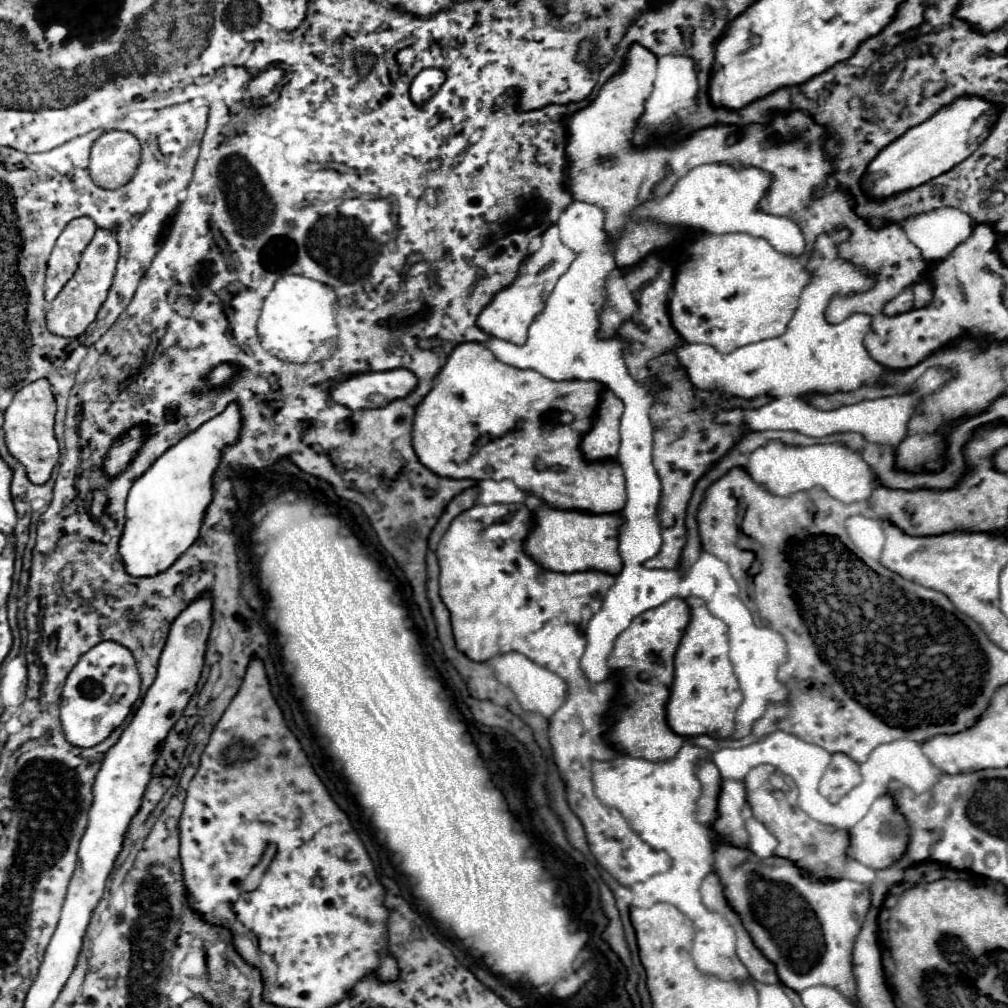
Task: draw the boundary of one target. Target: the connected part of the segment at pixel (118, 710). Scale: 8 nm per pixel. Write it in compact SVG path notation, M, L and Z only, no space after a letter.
M103 641L89 649L71 669L61 693L61 723L67 741L75 747L93 747L107 739L129 715L139 697L139 673L131 651L115 641Z

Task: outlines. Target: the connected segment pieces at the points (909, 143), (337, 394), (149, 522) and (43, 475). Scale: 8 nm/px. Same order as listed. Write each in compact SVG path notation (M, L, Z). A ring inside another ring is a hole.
M963 95L953 99L949 105L943 105L927 121L911 127L905 135L887 145L867 167L863 175L863 189L875 197L883 199L893 193L919 187L933 177L949 171L963 159L967 159L987 137L997 121L1001 105L995 105L979 95Z
M407 369L365 371L349 375L329 385L329 395L335 403L349 409L383 407L395 399L407 397L417 385L417 377Z
M231 403L223 413L217 417L209 419L203 423L199 429L191 431L187 437L183 437L177 445L169 447L131 487L129 497L127 497L127 515L125 515L125 527L121 533L119 541L119 553L125 565L125 571L131 577L153 577L163 571L167 571L197 539L201 521L205 515L207 505L211 503L213 497L213 487L211 487L211 477L219 465L221 459L221 449L225 445L231 445L237 441L241 429L241 415L239 407Z
M37 379L31 385L25 385L23 389L19 389L5 411L3 429L5 429L7 447L13 453L13 457L17 457L25 465L27 477L35 485L47 483L53 467L59 463L59 443L53 433L55 413L57 413L57 405L47 379Z

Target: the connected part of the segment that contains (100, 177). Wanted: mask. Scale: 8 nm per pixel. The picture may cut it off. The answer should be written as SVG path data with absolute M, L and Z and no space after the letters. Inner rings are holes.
M125 131L103 133L93 149L89 171L93 181L103 189L117 189L129 183L139 165L141 145Z

